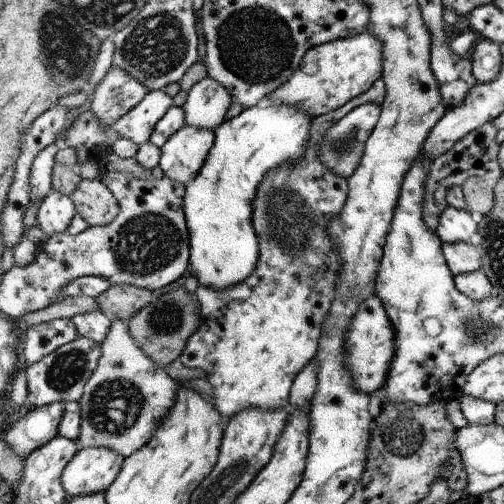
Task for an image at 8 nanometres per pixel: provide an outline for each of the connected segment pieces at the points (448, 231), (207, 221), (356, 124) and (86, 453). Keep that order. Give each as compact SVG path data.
M447 205L440 216L436 233L444 244L458 242L468 244L476 232L477 223L472 219L471 211Z
M256 106L243 109L238 116L228 118L216 130L216 142L209 152L205 166L197 179L185 185L184 211L190 231L190 270L198 278L201 286L212 290L237 287L257 270L259 242L253 225L253 200L257 198L257 188L262 180L276 166L284 162L300 160L306 152L313 126L312 116L308 116L296 106Z
M361 104L337 120L334 126L330 126L330 130L322 138L320 148L320 160L326 165L326 168L348 181L348 178L361 166L365 156L365 144L373 131L376 130L377 123L380 122L381 112L381 105L379 104Z
M84 448L78 450L64 470L62 480L70 498L106 492L121 474L125 456L113 449Z

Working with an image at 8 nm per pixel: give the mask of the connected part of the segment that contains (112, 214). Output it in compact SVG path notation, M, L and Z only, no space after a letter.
M100 178L81 179L71 197L77 207L77 214L90 227L106 226L119 215L117 198Z

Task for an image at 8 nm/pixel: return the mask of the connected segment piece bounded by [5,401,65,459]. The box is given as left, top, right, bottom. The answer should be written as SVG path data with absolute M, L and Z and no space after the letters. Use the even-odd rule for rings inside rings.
M64 401L40 408L27 408L23 417L7 431L6 444L9 444L20 458L28 458L60 434L64 414Z

